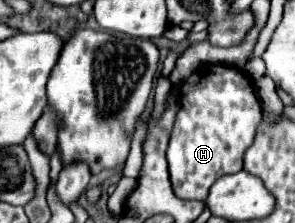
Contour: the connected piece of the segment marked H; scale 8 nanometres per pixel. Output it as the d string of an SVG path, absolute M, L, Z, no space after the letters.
M204 64L180 86L180 110L170 132L170 142L166 150L168 172L172 190L182 200L200 200L204 202L210 186L232 172L242 170L242 158L248 146L252 144L256 126L262 122L262 106L258 102L256 88L252 80L242 70L224 66L224 64Z

